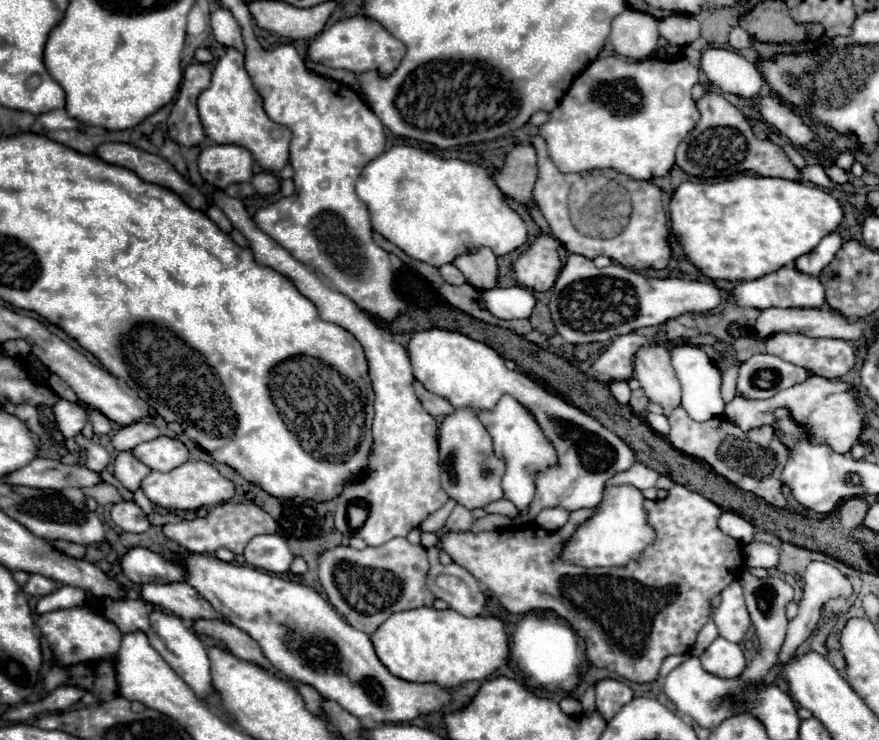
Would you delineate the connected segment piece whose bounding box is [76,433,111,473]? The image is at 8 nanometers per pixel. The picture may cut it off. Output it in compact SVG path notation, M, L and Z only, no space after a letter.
M82 433L76 437L76 441L78 441L86 451L88 451L86 467L88 467L90 471L101 473L108 465L108 462L110 462L110 454L104 451L104 447L100 447L100 445L96 445L96 443L88 441L88 439L84 439Z

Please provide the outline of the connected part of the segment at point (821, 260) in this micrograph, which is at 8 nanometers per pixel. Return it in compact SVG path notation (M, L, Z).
M836 233L826 235L826 237L818 243L816 249L812 249L810 253L798 257L798 259L794 261L794 267L796 267L798 271L806 273L806 275L818 277L820 271L834 259L834 255L836 255L836 251L838 251L840 247L842 247L840 235L836 235Z

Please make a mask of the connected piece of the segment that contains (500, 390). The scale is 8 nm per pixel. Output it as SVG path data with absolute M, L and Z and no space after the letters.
M428 329L412 335L408 355L414 377L432 393L448 399L454 409L492 411L502 395L512 395L540 425L544 437L556 451L556 465L536 475L536 497L528 515L518 515L516 525L530 523L542 509L560 507L568 513L584 507L596 507L602 501L606 481L616 473L628 471L636 463L634 451L598 419L586 415L572 403L542 389L519 370L509 370L505 360L488 345L474 341L462 333Z

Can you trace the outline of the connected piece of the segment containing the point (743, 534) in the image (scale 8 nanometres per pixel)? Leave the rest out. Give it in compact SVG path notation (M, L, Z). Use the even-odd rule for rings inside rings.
M724 511L722 517L720 517L720 521L718 521L718 527L720 527L726 535L738 539L740 543L748 543L748 541L754 539L754 525L750 525L748 521L744 521L744 519L742 519L740 515L736 515L736 513Z

